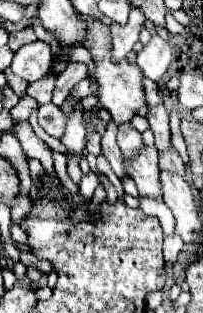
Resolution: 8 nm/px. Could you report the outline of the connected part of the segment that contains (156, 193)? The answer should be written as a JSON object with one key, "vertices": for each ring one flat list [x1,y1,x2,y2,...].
{"vertices":[[144,146,142,152,130,160,128,174,136,182,142,198,162,200,162,186,158,180,158,150,154,146]]}

